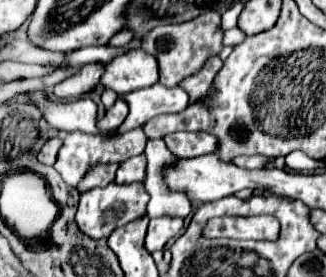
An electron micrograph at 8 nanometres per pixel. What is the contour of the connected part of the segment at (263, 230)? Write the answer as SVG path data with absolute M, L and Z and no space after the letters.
M221 216L207 222L207 238L243 238L243 240L276 240L280 224L273 216Z

